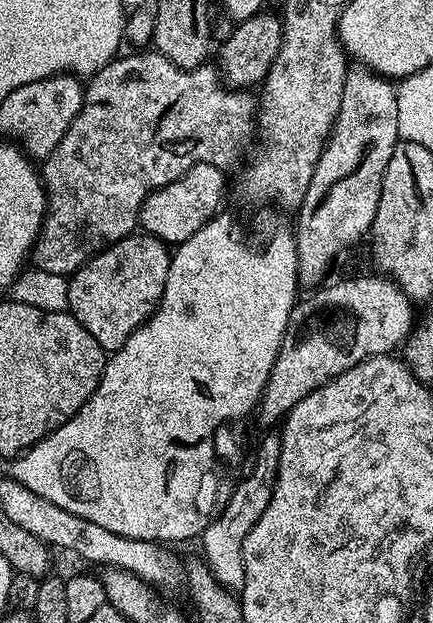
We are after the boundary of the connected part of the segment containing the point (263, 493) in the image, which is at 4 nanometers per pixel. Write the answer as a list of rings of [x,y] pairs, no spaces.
[[[266,433],[263,435],[266,436],[263,437],[262,444],[258,447],[258,456],[255,457],[250,472],[242,480],[240,478],[237,480],[233,493],[228,497],[228,505],[224,505],[224,509],[210,522],[208,529],[204,529],[200,536],[201,558],[216,577],[218,584],[235,593],[240,593],[244,589],[244,557],[242,556],[244,541],[248,533],[252,533],[252,525],[256,525],[256,521],[264,517],[264,509],[268,509],[272,501],[274,482],[280,465],[281,434]]]

